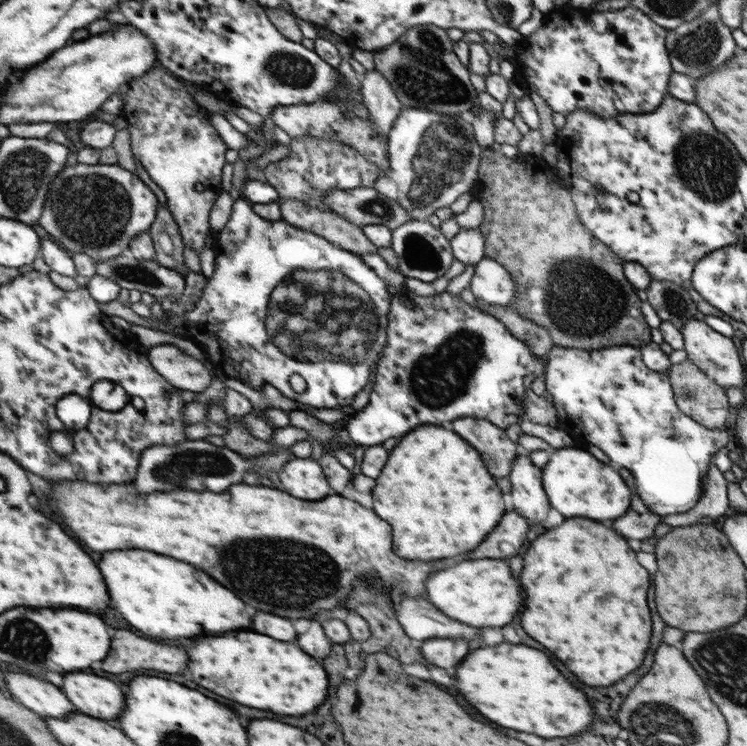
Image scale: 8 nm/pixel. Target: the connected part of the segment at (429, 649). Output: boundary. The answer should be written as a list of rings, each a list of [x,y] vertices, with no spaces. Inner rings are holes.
[[[429,638],[421,644],[421,654],[439,668],[455,666],[467,654],[467,640],[463,638]]]

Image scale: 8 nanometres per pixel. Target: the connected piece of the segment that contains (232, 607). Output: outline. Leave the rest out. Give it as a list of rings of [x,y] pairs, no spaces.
[[[139,548],[115,550],[103,554],[99,568],[107,580],[111,604],[129,624],[145,634],[157,638],[191,638],[249,626],[249,614],[239,598],[201,570],[169,556]]]

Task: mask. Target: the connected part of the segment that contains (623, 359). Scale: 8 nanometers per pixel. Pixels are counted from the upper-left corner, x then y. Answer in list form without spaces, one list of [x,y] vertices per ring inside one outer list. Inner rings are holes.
[[[553,345],[543,356],[543,363],[545,363],[544,385],[545,390],[551,395],[552,406],[558,412],[558,417],[568,420],[575,430],[579,433],[579,438],[584,442],[597,446],[611,462],[615,464],[623,464],[623,468],[627,468],[631,472],[631,476],[635,478],[635,494],[641,498],[643,506],[659,516],[668,514],[679,514],[687,512],[689,508],[693,508],[702,492],[702,483],[704,482],[709,464],[713,462],[713,455],[722,446],[731,445],[729,438],[729,428],[724,429],[708,429],[699,425],[689,416],[685,416],[674,402],[672,388],[668,379],[667,371],[655,371],[646,366],[642,360],[641,349],[632,345],[609,345],[609,347],[597,347],[593,349],[579,349],[578,347],[562,347]]]

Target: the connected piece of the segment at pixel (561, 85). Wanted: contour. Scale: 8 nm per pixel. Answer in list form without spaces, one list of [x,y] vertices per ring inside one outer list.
[[[565,5],[555,9],[552,8],[549,12],[543,14],[542,25],[537,28],[537,30],[532,32],[529,36],[519,39],[517,43],[512,45],[513,55],[509,61],[513,65],[515,75],[510,81],[519,84],[526,94],[529,94],[529,91],[537,92],[537,94],[545,100],[551,112],[559,112],[563,116],[577,109],[585,109],[585,111],[589,111],[593,113],[593,115],[599,115],[601,117],[615,116],[621,113],[649,113],[653,111],[655,107],[659,106],[659,103],[663,102],[663,98],[665,98],[667,94],[671,71],[674,70],[671,68],[670,54],[666,48],[667,31],[668,28],[661,28],[661,26],[655,24],[646,13],[629,6],[607,12],[595,12],[588,10],[586,7],[572,5]]]

